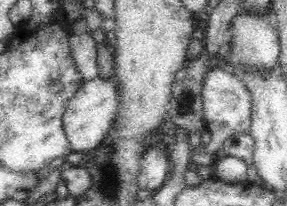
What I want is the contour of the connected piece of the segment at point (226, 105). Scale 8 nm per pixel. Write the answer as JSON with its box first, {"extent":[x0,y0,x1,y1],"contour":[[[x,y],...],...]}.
{"extent":[200,68,252,156],"contour":[[[213,68],[206,72],[200,88],[201,103],[206,129],[211,136],[205,152],[218,156],[225,140],[232,135],[246,134],[251,129],[252,95],[243,83],[242,77],[226,71],[226,68]]]}

